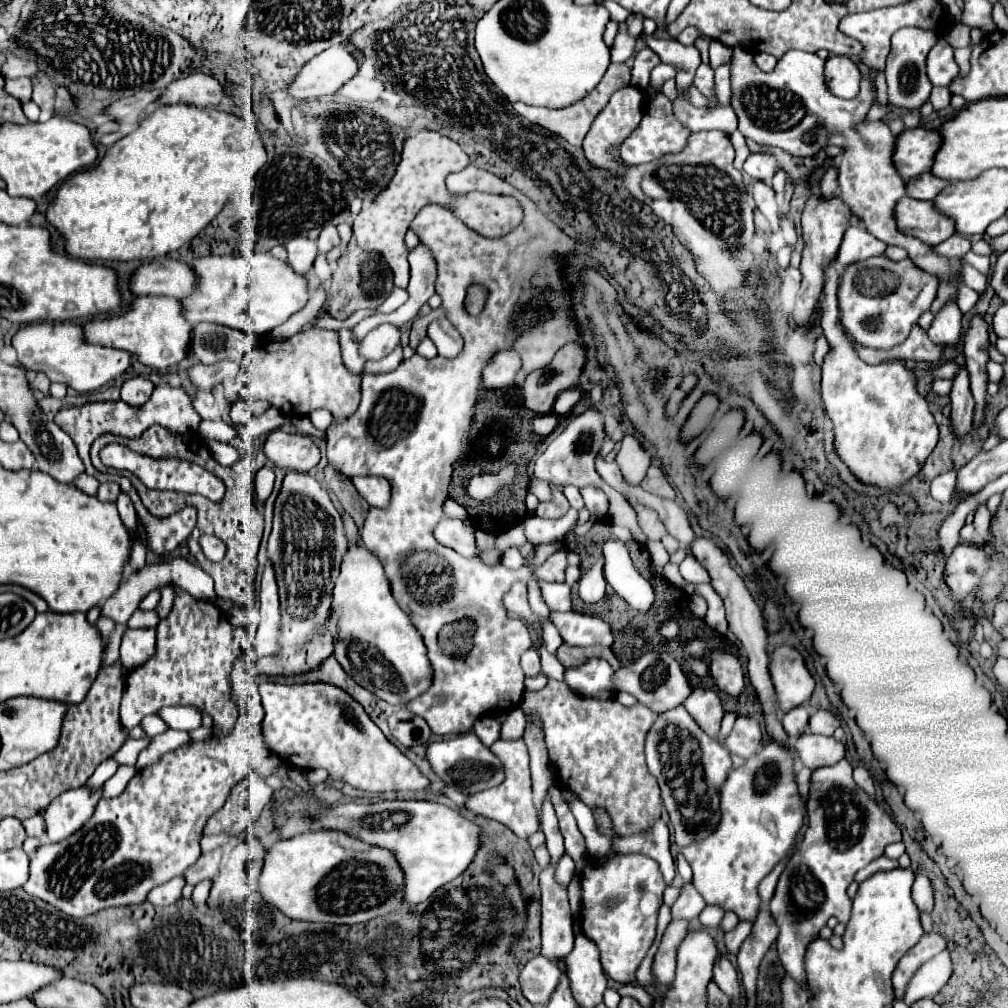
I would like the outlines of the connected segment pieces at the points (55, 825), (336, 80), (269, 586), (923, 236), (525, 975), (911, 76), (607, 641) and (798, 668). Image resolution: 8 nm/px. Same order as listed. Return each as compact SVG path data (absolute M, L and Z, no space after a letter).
M78 787L58 795L44 813L46 835L50 841L62 841L76 833L94 813L102 797L102 787Z
M336 45L302 67L300 75L290 85L290 93L298 99L336 93L356 73L356 49L352 45Z
M268 563L262 575L260 589L260 627L256 633L256 655L278 655L278 635L280 635L280 603L278 587L274 579L274 569Z
M902 197L896 205L894 217L902 233L914 235L928 245L938 245L954 235L954 221L942 217L942 213L936 213L934 201Z
M532 957L520 971L520 985L524 997L532 1005L546 1005L560 981L562 971L548 957Z
M916 27L900 29L894 33L892 51L888 55L886 71L884 71L886 83L888 83L890 105L912 111L912 109L920 109L928 101L930 91L932 91L932 83L928 81L928 75L926 75L926 55L934 47L936 41L938 41L938 33L916 29Z
M550 611L550 621L560 631L562 639L570 645L590 647L590 645L612 645L610 625L598 617L582 615L576 611Z
M790 645L778 647L770 661L770 675L776 687L776 699L784 713L808 703L814 691L814 677L808 671L804 657Z

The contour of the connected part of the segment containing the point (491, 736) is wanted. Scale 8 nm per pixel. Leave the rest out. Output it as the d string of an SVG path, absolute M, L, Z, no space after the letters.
M484 715L474 723L474 733L478 735L478 739L484 741L486 747L490 747L494 741L500 739L500 723L496 719Z

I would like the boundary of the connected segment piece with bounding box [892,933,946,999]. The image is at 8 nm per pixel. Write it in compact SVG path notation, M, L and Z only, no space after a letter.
M938 933L922 935L922 939L900 959L892 973L892 987L894 987L894 999L904 999L906 985L916 973L920 965L924 965L928 959L938 955L940 951L946 949L946 939Z

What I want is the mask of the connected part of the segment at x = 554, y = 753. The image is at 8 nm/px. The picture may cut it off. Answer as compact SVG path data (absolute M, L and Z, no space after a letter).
M550 679L540 691L526 691L520 703L528 721L538 719L544 729L544 741L550 755L550 763L556 769L558 781L574 793L590 809L604 809L612 819L612 829L618 837L630 837L634 833L644 833L652 829L654 821L662 815L662 799L656 779L650 775L644 759L644 739L648 729L656 721L656 713L646 709L646 705L636 703L632 707L614 701L594 701L594 697L578 697L564 681Z

